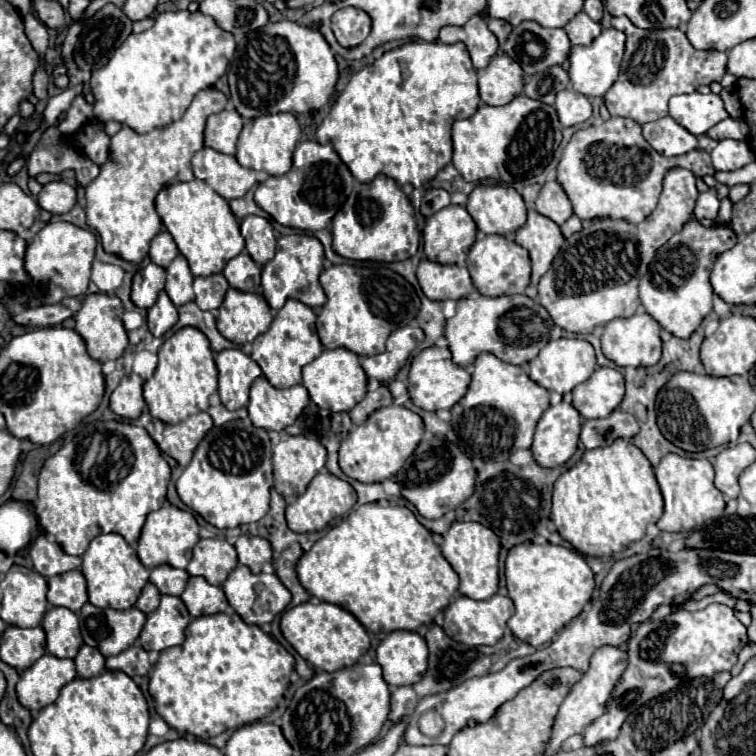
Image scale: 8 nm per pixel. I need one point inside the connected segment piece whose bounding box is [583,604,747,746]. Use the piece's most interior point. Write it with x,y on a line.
662,653

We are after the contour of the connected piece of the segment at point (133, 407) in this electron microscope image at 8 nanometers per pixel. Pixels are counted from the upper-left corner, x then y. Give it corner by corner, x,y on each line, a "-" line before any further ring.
129,374
111,394
111,410
123,418
139,418
145,406
143,400
143,380
137,374

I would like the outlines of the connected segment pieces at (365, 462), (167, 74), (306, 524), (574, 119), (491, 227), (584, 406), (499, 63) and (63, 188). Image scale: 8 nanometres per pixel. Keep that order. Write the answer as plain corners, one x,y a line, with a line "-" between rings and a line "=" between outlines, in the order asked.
385,406
375,410
361,426
355,426
339,448
339,466
345,476
363,482
383,482
397,474
405,460
415,452
423,436
423,420
405,406
=
187,10
159,14
155,18
155,24
149,30
141,34
131,34
125,40
125,44
117,48
117,52
111,56
107,66
93,70
91,88
97,98
93,104
93,114
101,122
117,120
139,134
151,132
153,128
167,126
185,114
185,110
189,108
197,92
213,86
225,74
227,64
233,58
233,52
235,52
233,36
221,30
213,18
203,16
201,12
191,14
=
323,470
311,480
305,494
301,494
295,502
291,502
287,506
287,510
285,510
287,526
293,532
321,532
331,520
345,516
353,508
355,502
357,502
357,494
355,494
353,486
349,482
339,480
337,476
=
565,90
557,94
557,102
555,102
559,120
563,126
577,126
583,124
589,116
591,116
591,102
587,96
573,92
573,90
=
505,184
475,186
467,200
467,212
483,234
509,236
527,220
521,194
=
597,368
587,382
573,388
573,406
583,418
605,418
621,404
623,394
623,374
=
499,52
487,68
479,70
479,96
487,106
505,106
521,92
523,70
511,56
=
49,182
37,196
37,202
43,210
51,214
65,214
75,206
75,188
67,182

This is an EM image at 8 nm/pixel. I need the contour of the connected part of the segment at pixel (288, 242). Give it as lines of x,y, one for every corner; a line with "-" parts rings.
291,234
277,240
277,254
263,266
261,292
273,310
279,310
289,298
299,300
311,308
325,304
325,292
319,284
323,270
323,246
317,238
305,234

